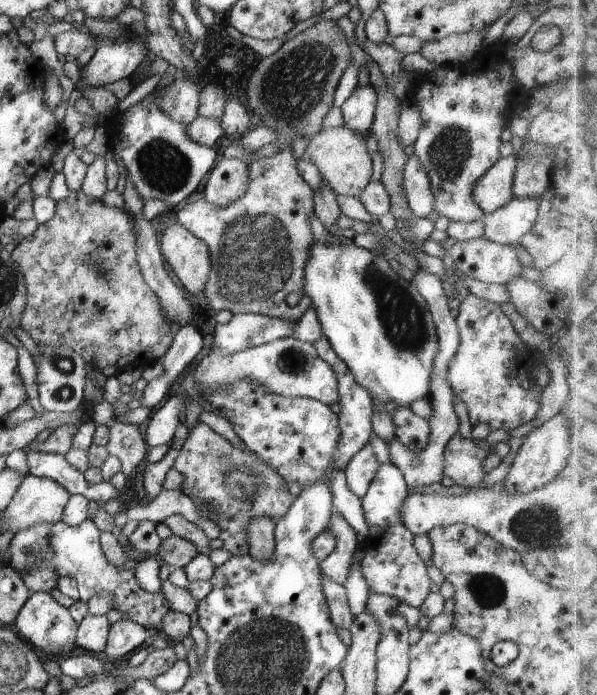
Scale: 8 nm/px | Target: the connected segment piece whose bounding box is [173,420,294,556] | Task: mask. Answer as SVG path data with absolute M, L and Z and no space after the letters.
M200 420L190 430L186 442L180 449L180 454L173 462L173 468L184 476L181 491L193 499L198 506L208 503L215 510L212 516L216 518L217 524L221 528L222 533L219 538L224 542L223 548L230 551L230 554L234 556L249 552L245 528L252 519L270 517L276 522L286 514L294 500L288 490L289 484L272 467L262 462L254 453L248 452L248 450L244 452L229 443L223 436L216 434L214 430Z

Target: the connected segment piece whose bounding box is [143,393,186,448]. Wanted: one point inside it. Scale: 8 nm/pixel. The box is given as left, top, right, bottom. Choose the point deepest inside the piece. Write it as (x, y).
(160, 427)

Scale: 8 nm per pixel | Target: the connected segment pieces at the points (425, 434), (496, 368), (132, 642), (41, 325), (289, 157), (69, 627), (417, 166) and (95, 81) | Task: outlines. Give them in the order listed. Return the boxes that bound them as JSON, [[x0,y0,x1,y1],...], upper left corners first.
[[391,405,431,452],[449,294,543,430],[103,618,147,663],[10,190,175,378],[177,146,315,323],[11,593,77,658],[403,154,435,219],[81,40,150,89]]

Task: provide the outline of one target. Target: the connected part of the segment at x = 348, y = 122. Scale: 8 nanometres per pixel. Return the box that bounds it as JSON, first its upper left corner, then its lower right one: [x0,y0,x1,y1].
[341,83,377,136]

